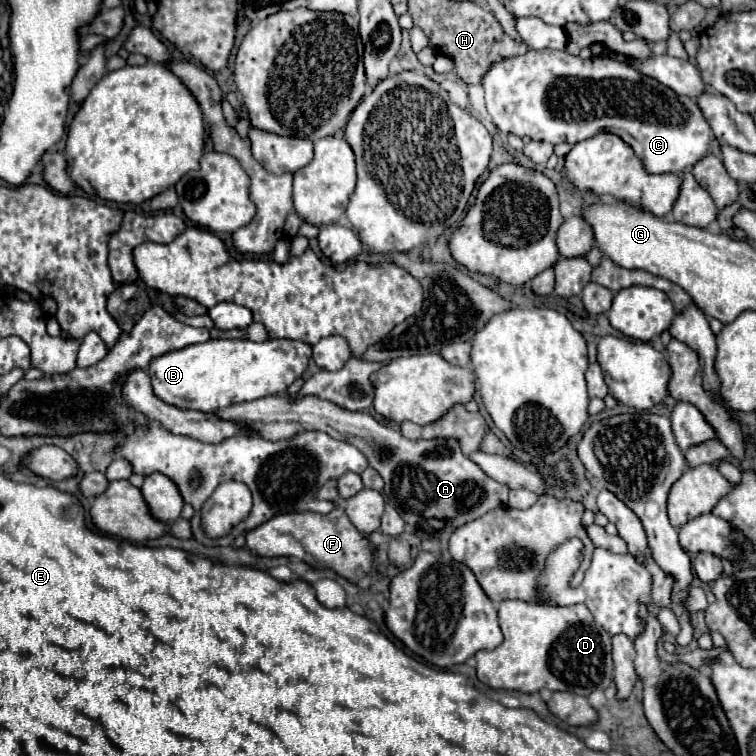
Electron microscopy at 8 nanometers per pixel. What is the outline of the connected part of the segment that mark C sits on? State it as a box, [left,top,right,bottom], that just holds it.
[482,49,712,173]

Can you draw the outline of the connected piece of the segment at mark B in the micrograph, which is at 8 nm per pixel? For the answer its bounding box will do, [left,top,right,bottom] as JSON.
[148,339,312,413]

